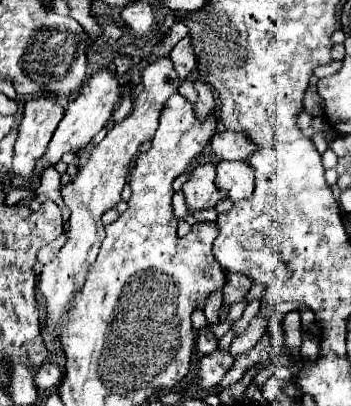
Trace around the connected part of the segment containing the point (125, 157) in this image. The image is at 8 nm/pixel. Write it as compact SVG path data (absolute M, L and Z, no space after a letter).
M157 59L149 63L143 71L143 93L137 95L133 103L133 111L117 123L107 137L97 143L89 155L89 161L79 169L75 177L67 185L61 187L61 197L65 205L71 209L71 221L69 221L69 233L65 245L59 249L57 257L43 265L43 271L39 275L39 289L47 299L47 311L49 311L49 333L53 339L57 339L57 325L63 319L67 305L79 285L83 285L83 277L87 275L87 269L91 261L95 261L105 227L101 223L103 211L115 207L121 201L121 189L127 183L127 169L131 167L131 161L135 159L139 145L149 141L155 135L155 129L159 125L159 109L163 107L163 101L171 97L171 93L177 91L179 79L175 77L175 71L171 69L171 59Z

